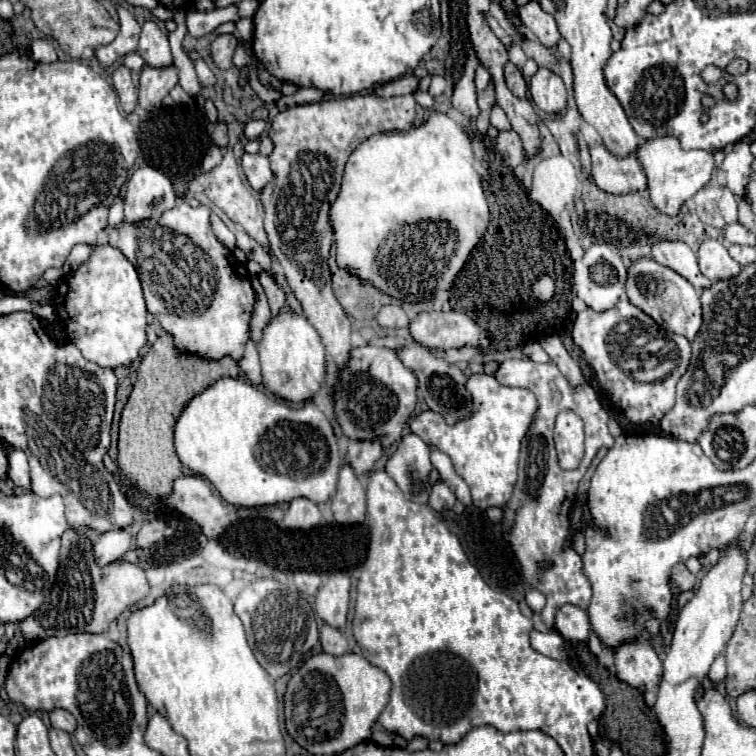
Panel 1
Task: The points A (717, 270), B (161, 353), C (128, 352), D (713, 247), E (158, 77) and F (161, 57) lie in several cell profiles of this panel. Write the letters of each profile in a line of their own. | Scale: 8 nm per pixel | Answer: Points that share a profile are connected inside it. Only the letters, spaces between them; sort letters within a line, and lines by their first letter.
A D
B
C
E
F

